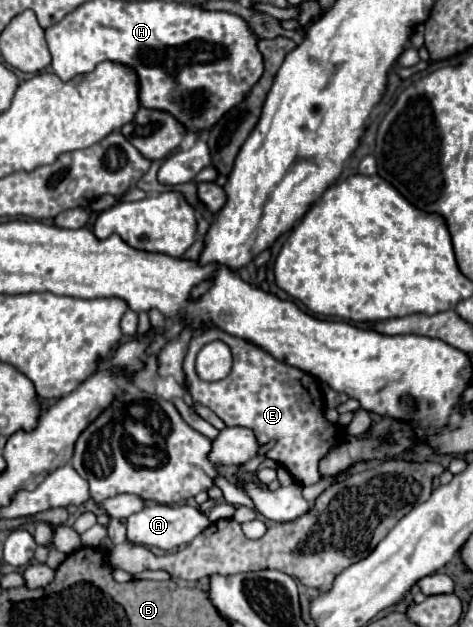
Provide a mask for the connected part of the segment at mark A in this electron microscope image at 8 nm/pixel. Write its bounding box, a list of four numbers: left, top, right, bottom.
[128,503,210,551]

